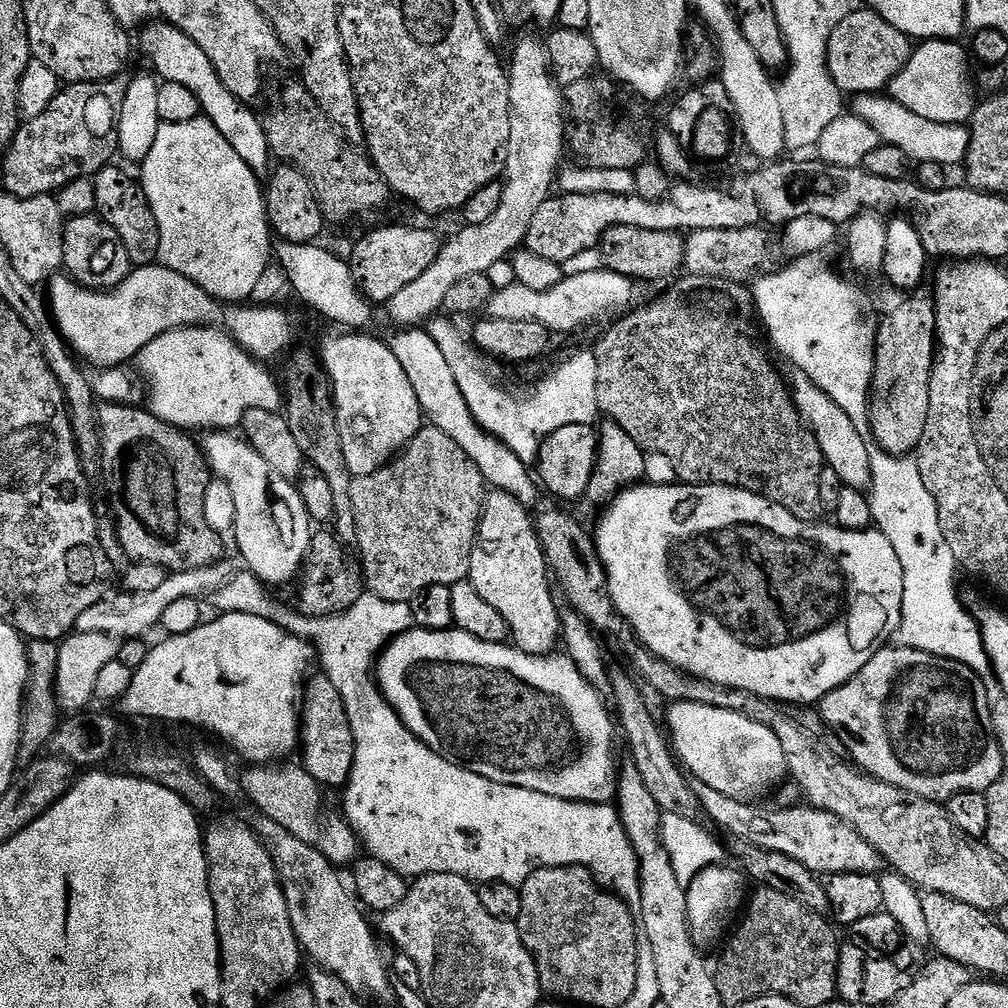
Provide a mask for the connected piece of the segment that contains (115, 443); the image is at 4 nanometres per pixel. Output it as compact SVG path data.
M103 403L97 409L99 427L98 460L102 462L102 478L114 510L117 534L132 562L154 562L169 573L198 570L202 566L221 563L224 544L221 533L210 530L204 514L204 498L214 477L199 443L191 440L183 428L175 428L158 419L147 407L132 408L131 403Z

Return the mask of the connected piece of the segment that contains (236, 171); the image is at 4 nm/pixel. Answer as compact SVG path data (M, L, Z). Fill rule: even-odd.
M197 118L190 122L178 122L177 124L161 123L158 138L154 138L154 147L150 149L150 154L146 154L146 158L139 165L139 168L138 179L146 198L150 202L150 210L154 210L154 218L158 218L159 263L178 274L182 274L182 278L190 278L190 282L194 282L194 286L202 286L202 290L206 290L206 294L210 294L225 305L236 306L241 302L251 301L255 284L262 279L262 273L268 269L269 264L273 263L274 233L268 223L265 189L262 187L261 180L251 172L250 166L238 156L234 147L226 142L226 138L218 132L211 121L207 118Z

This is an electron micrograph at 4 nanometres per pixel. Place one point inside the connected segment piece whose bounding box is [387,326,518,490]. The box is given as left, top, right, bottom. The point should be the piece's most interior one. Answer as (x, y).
(441, 404)

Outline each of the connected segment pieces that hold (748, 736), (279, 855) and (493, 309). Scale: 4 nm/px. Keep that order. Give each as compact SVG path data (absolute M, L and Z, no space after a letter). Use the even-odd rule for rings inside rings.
M685 700L681 704L672 704L667 712L668 728L666 724L666 732L670 737L670 747L676 760L691 775L706 782L706 786L714 786L714 790L726 794L726 798L749 802L763 801L765 799L763 796L772 787L775 789L781 783L780 779L788 776L786 754L782 754L782 742L778 742L774 732L766 726L762 726L742 714L730 714L730 710L718 710L714 706L702 706Z
M256 814L253 817L250 820L251 830L274 862L282 894L286 898L286 910L290 912L290 922L300 940L303 955L316 963L313 965L342 978L342 982L346 982L353 992L363 993L365 997L377 996L380 1000L388 996L389 999L394 984L388 981L388 968L372 937L369 917L354 899L349 885L340 881L336 873L339 871L322 853L314 850L314 846L306 846L302 838L294 838L290 830L278 826L278 822L269 816Z
M609 270L565 275L558 286L550 290L530 290L527 286L515 283L495 289L486 312L494 318L507 318L514 322L538 322L553 334L576 332L615 308L627 309L633 303L632 287L634 284L631 279Z

